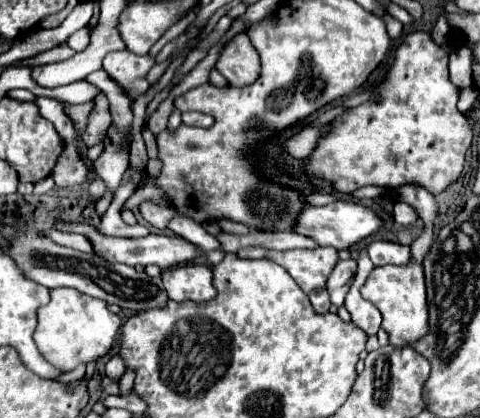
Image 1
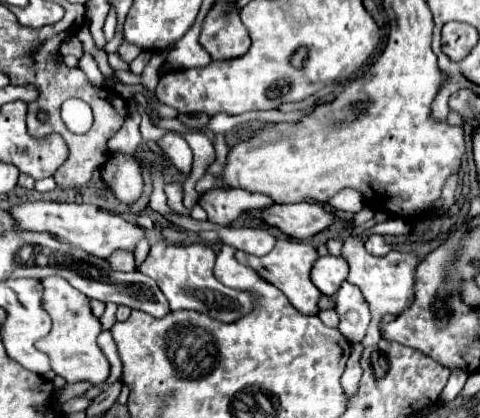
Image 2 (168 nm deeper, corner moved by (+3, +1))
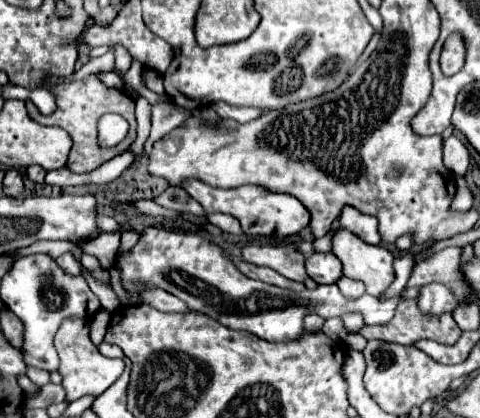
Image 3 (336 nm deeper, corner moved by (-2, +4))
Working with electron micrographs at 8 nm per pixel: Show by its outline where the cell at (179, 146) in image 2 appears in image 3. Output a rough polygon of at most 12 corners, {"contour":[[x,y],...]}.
{"contour":[[241,185],[181,187],[209,215],[237,217],[247,235],[289,237],[311,213],[293,195]]}

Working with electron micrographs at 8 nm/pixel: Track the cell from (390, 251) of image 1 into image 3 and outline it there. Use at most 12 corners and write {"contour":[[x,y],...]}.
{"contour":[[355,207],[341,211],[345,229],[369,245],[381,245],[377,219]]}

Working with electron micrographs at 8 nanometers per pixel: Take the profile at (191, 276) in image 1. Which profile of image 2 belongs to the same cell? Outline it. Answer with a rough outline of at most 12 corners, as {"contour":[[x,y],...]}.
{"contour":[[152,244],[136,270],[170,310],[236,322],[258,296],[212,272],[210,244]]}

